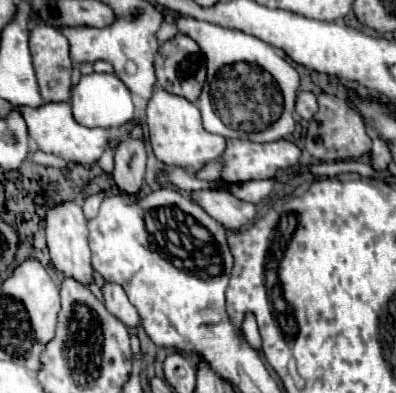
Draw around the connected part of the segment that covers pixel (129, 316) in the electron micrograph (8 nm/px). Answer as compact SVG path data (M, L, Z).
M106 283L104 285L104 305L106 309L116 317L120 319L126 327L136 327L140 325L140 317L138 317L138 311L136 307L128 301L124 289L116 283Z

